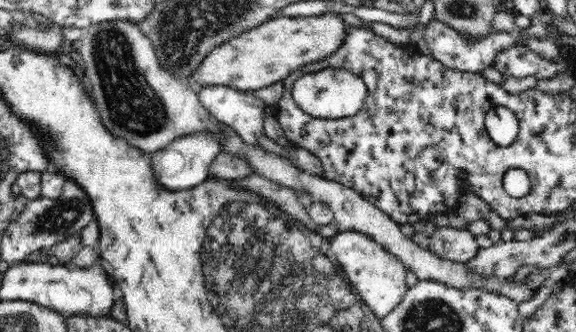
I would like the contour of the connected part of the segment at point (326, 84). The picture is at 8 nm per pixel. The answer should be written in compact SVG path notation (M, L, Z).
M325 67L323 70L300 76L292 86L292 98L307 114L320 119L350 117L365 105L368 88L363 79L344 68Z

